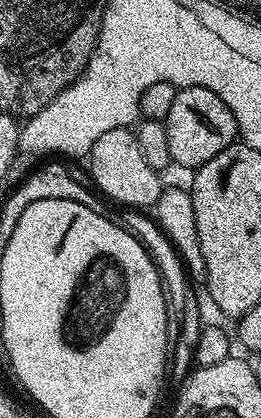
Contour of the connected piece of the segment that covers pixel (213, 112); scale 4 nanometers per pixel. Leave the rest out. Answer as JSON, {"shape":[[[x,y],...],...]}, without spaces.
{"shape":[[[188,85],[179,89],[177,99],[165,122],[169,131],[169,155],[176,166],[194,171],[200,169],[213,155],[225,151],[225,147],[236,144],[239,128],[233,119],[233,111],[221,103],[213,91],[205,87]]]}

